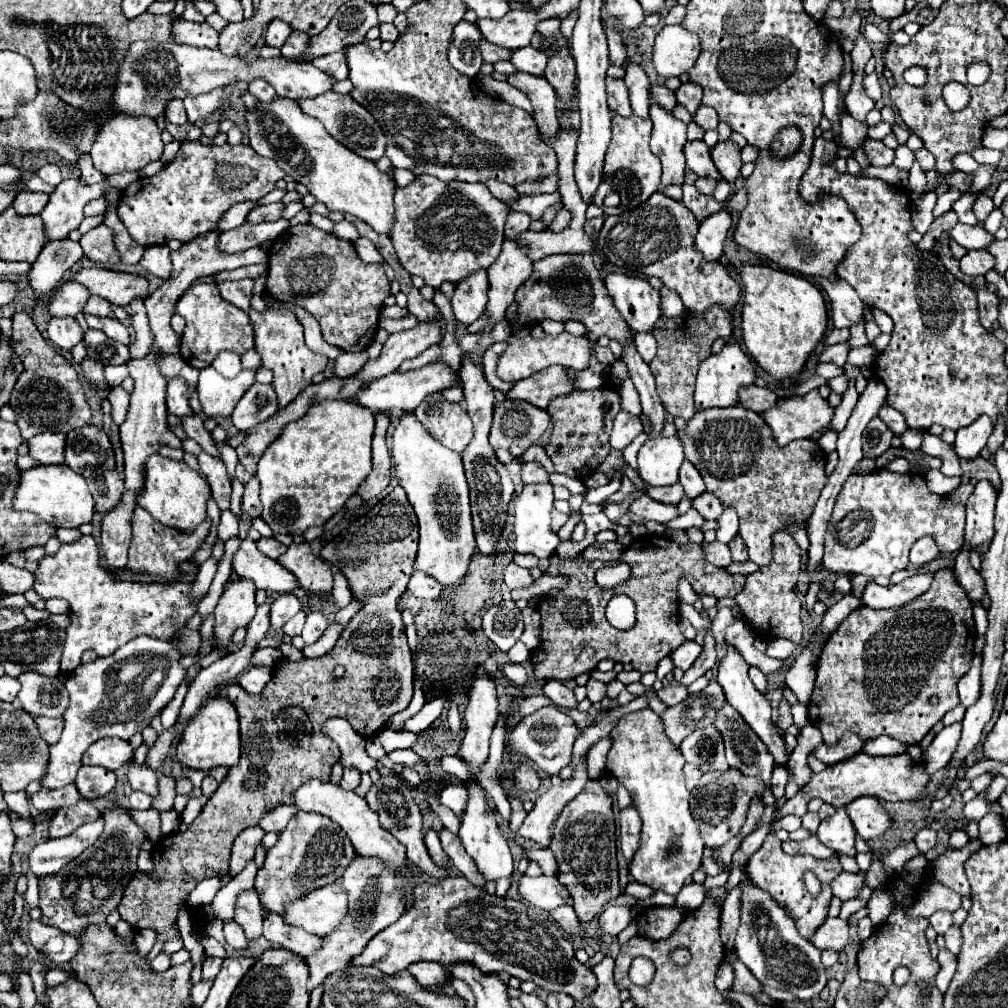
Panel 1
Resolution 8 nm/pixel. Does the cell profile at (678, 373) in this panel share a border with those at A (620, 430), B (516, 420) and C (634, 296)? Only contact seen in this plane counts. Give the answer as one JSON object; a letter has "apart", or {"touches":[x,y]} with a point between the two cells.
{"A":"apart","B":"apart","C":{"touches":[655,322]}}

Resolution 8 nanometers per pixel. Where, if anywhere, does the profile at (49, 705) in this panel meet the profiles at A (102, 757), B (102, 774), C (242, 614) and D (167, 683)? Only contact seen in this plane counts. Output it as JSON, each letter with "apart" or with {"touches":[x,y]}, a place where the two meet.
{"A":"apart","B":"apart","C":"apart","D":{"touches":[68,698]}}

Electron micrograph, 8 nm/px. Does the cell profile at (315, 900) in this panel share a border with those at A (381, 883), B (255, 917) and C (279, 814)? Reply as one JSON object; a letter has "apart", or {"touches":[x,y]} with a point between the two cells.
{"A":{"touches":[345,910]},"B":"apart","C":"apart"}

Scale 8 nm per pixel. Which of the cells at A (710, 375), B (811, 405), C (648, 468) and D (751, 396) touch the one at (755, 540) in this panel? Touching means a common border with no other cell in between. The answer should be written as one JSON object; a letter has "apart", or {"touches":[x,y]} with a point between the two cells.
{"A":{"touches":[717,407]},"B":{"touches":[773,438]},"C":{"touches":[682,446]},"D":{"touches":[749,408]}}

